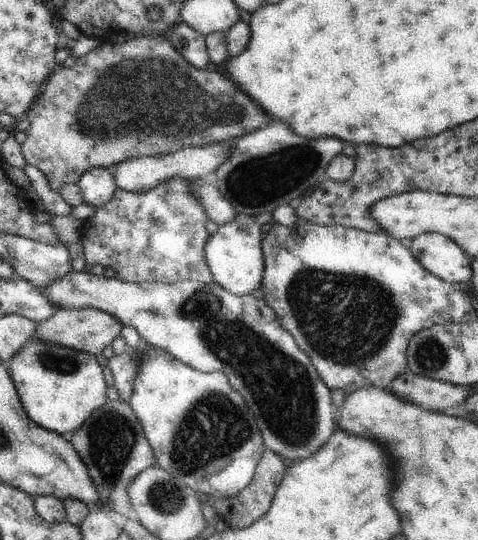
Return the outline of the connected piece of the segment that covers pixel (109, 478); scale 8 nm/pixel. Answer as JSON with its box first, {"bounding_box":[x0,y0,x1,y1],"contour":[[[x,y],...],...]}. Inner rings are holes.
{"bounding_box":[71,400,156,515],"contour":[[[107,400],[102,408],[84,420],[84,424],[74,432],[71,443],[85,462],[104,508],[132,515],[133,508],[126,490],[142,470],[156,463],[156,457],[129,403]]]}

